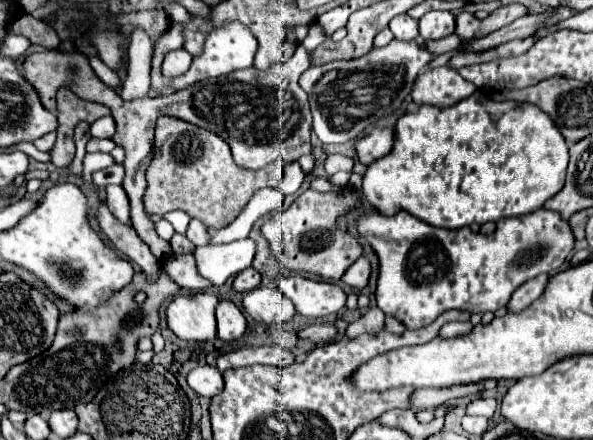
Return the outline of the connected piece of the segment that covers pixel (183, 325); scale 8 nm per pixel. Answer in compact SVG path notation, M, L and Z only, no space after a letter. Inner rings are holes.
M207 292L175 296L167 306L167 328L181 340L213 340L215 338L215 306L217 298Z

